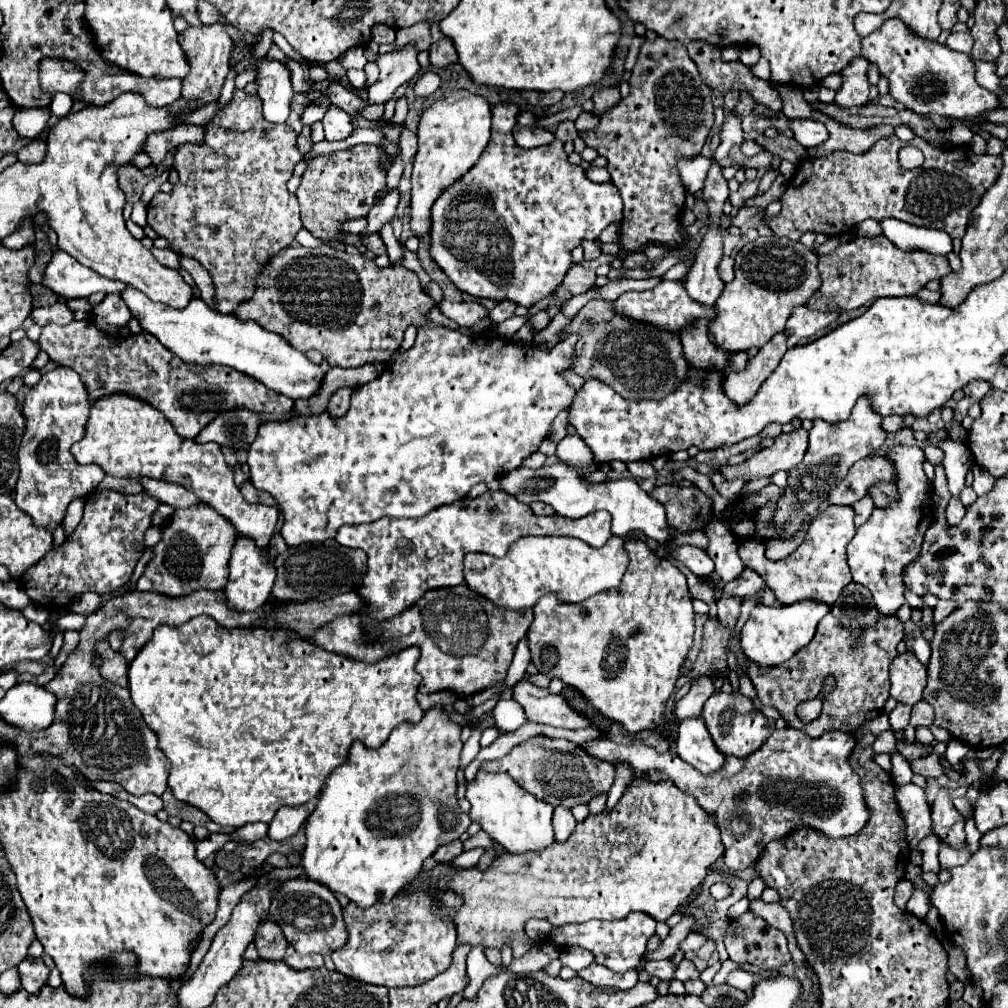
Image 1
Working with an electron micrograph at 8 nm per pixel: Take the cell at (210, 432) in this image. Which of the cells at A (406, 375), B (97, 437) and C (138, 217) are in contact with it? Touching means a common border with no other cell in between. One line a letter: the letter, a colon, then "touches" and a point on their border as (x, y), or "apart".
A: touches (256, 435)
B: touches (208, 442)
C: apart

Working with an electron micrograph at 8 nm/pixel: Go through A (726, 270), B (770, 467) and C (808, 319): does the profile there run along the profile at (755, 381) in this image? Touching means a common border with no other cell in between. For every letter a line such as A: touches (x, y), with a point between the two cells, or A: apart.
A: apart
B: apart
C: touches (786, 340)

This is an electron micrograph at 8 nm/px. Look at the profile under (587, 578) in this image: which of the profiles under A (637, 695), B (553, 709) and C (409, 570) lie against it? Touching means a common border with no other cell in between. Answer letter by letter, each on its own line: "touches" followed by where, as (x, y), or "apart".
A: touches (593, 594)
B: apart
C: touches (527, 536)

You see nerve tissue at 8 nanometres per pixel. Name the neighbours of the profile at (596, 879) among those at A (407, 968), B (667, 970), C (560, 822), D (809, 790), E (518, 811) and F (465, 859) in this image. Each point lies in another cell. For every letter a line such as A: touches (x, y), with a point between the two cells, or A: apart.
A: touches (454, 894)
B: apart
C: touches (568, 837)
D: touches (696, 802)
E: touches (530, 850)
F: touches (468, 867)

